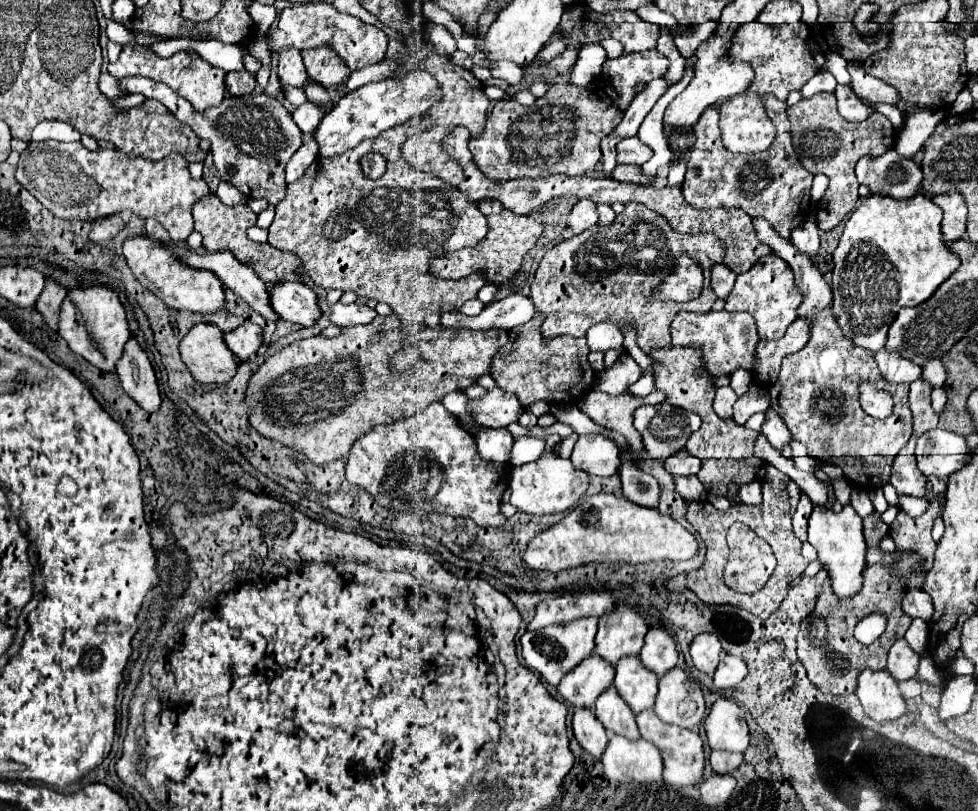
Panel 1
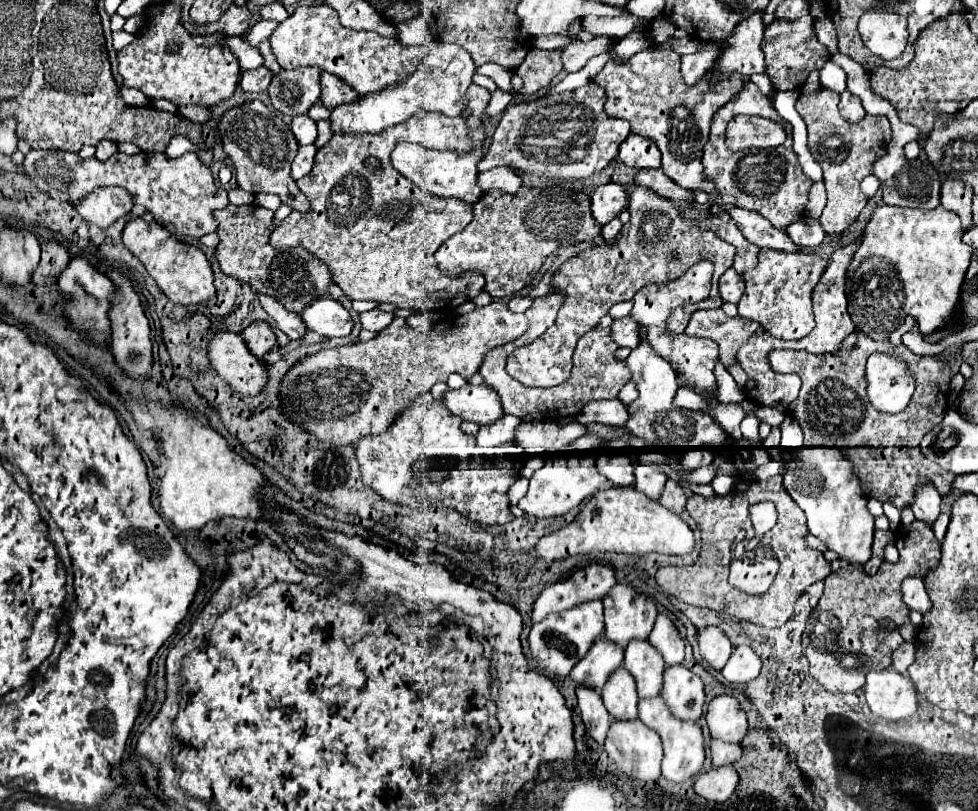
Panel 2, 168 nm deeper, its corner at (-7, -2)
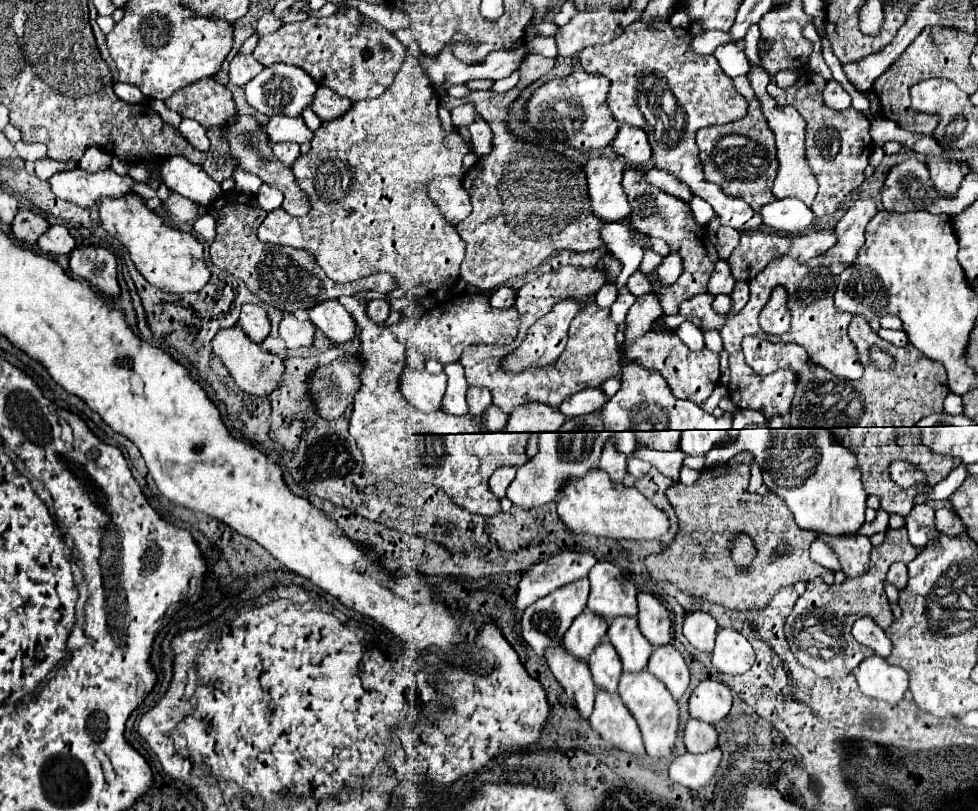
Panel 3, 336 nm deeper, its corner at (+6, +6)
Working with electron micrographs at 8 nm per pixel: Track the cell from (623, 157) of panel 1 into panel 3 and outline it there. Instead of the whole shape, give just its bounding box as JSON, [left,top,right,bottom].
[613,126,651,164]

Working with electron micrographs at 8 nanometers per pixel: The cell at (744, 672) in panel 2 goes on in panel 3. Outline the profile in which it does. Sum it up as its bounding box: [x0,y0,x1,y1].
[711,628,755,674]

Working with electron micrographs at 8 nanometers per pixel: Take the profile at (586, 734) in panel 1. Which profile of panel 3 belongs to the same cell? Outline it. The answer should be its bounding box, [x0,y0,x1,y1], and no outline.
[545,646,595,720]

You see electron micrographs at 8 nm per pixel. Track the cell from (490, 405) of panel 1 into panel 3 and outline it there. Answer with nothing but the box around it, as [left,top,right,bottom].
[401,368,447,412]

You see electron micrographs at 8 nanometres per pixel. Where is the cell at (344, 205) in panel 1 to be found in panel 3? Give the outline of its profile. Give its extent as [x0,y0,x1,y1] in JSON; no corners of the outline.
[257,54,471,292]

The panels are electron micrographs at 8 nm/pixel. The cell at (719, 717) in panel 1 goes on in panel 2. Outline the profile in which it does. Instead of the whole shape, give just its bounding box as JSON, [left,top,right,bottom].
[706,696,748,742]

